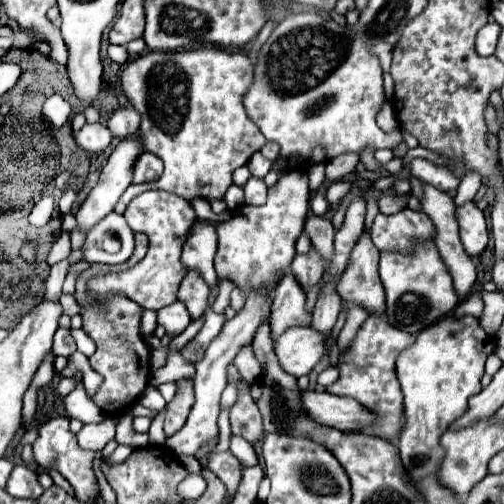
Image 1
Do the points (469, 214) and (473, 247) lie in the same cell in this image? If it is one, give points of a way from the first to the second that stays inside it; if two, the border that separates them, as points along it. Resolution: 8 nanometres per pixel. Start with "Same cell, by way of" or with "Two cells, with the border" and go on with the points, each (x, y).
Same cell, by way of (473, 231)

